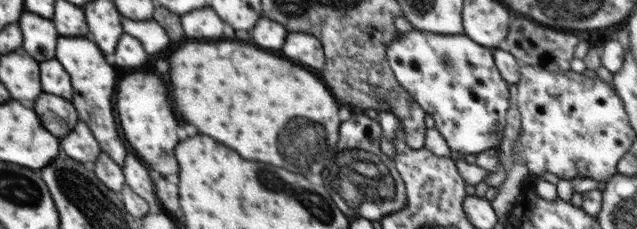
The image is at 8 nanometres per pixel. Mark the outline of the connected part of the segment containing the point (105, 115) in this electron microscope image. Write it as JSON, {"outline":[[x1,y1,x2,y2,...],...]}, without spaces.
{"outline":[[60,36,60,58,59,61,64,64,64,68,71,76,74,97,72,104,76,106,82,122,88,122,88,126,92,126,92,132,95,138,99,140,102,154,108,154,120,168,124,166,126,161,126,148,122,144,122,138,118,134,116,122,114,122,114,114,112,114,112,96,114,96,114,88,116,88,116,70,104,60,102,52,98,50,98,46,86,38,70,38]]}

